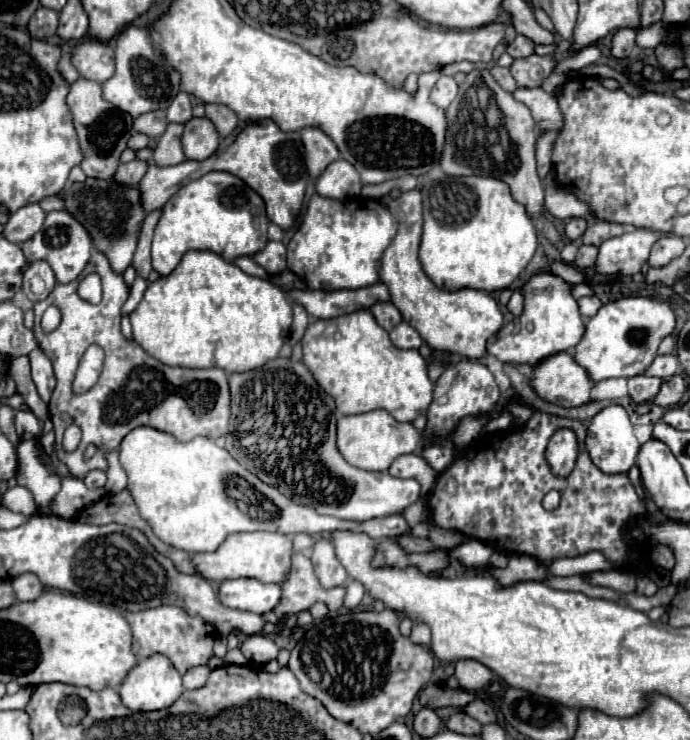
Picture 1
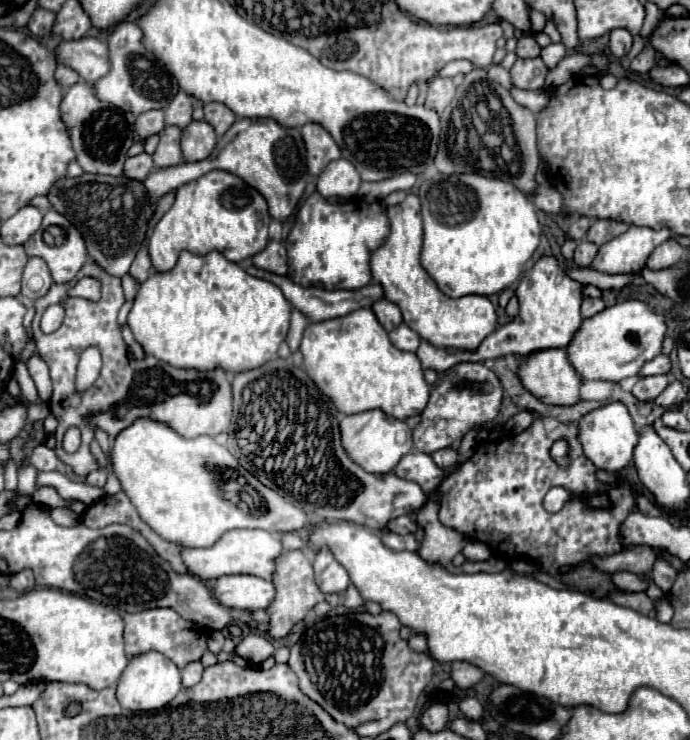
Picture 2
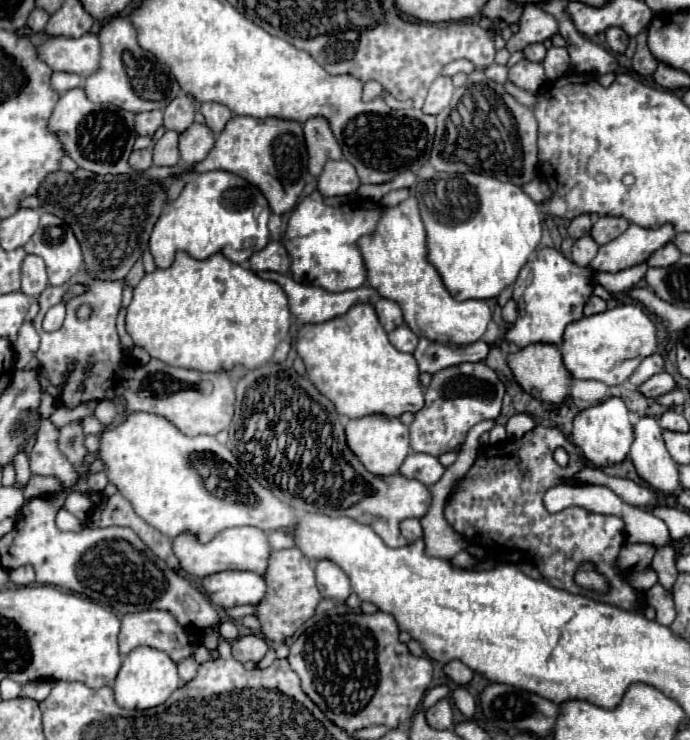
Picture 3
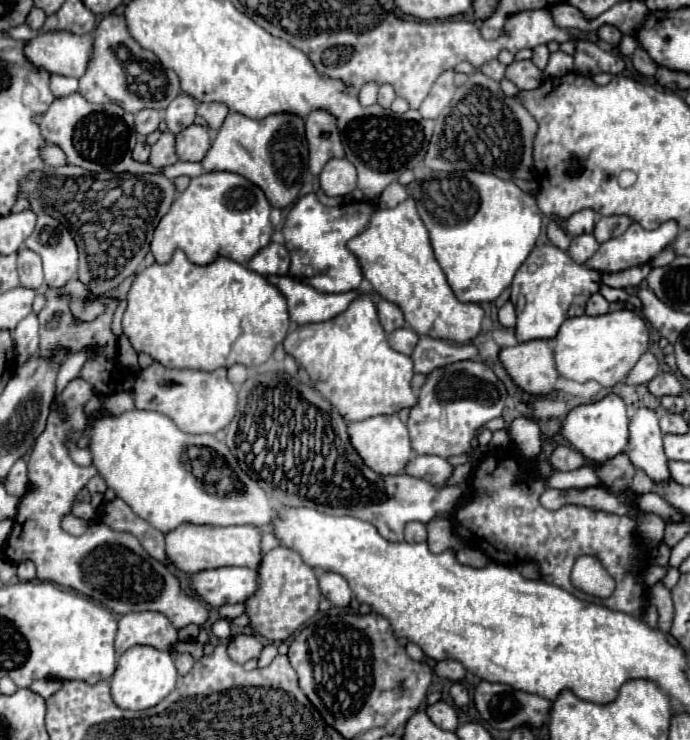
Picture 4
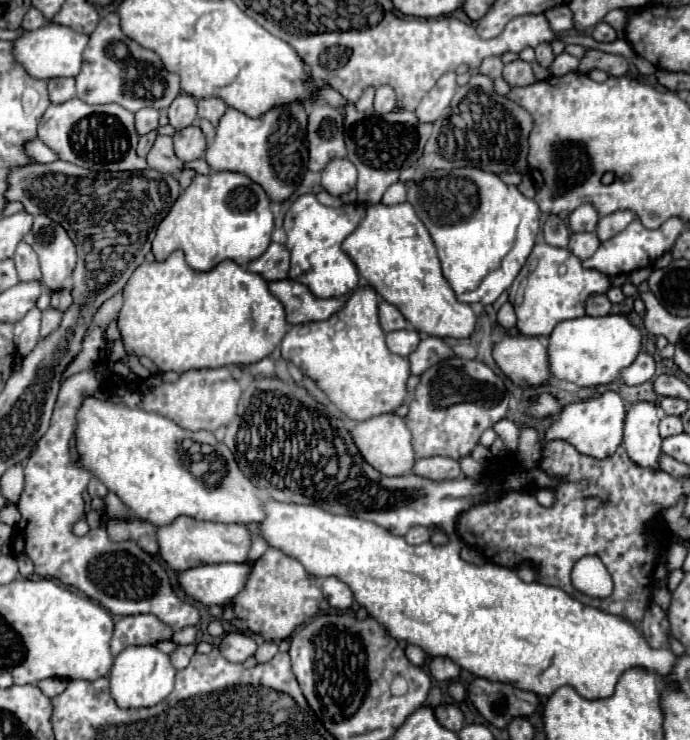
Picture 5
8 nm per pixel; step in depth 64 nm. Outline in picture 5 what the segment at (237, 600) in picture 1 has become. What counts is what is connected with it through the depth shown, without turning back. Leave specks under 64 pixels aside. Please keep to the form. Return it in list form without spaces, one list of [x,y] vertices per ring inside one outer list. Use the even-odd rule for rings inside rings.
[[[210,564],[178,572],[178,584],[192,600],[214,606],[228,604],[244,586],[250,566],[244,564]]]

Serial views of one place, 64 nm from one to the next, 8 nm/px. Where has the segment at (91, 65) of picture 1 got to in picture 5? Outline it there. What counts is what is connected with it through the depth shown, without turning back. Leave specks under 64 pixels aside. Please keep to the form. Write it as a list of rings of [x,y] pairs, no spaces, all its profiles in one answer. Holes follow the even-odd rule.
[[[54,22],[38,28],[38,30],[22,30],[14,42],[14,58],[26,66],[26,74],[32,78],[66,78],[76,76],[82,66],[82,52],[88,44],[88,36],[70,30],[68,26],[58,26]]]

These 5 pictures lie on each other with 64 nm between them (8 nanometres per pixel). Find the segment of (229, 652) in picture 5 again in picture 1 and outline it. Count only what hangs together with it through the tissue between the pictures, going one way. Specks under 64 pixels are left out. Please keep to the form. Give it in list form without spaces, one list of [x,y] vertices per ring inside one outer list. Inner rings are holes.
[[[264,634],[248,636],[240,646],[240,650],[246,656],[246,660],[256,664],[266,664],[278,656],[278,646],[270,636],[264,636]]]

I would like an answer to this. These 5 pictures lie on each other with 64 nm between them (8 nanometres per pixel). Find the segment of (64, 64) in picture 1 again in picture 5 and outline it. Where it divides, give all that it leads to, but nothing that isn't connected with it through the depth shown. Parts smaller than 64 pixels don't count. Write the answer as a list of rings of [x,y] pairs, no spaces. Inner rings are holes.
[[[52,78],[48,82],[48,92],[50,92],[50,102],[52,104],[62,104],[74,98],[74,78]]]

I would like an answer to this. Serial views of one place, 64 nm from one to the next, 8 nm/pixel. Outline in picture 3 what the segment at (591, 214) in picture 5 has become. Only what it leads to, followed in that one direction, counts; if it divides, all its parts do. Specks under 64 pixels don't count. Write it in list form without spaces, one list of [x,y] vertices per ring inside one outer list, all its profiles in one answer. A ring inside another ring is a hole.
[[[580,214],[578,218],[574,218],[574,220],[570,222],[570,226],[568,226],[568,236],[574,238],[574,240],[578,240],[578,238],[590,234],[590,230],[592,230],[592,216],[590,216],[590,214]]]

